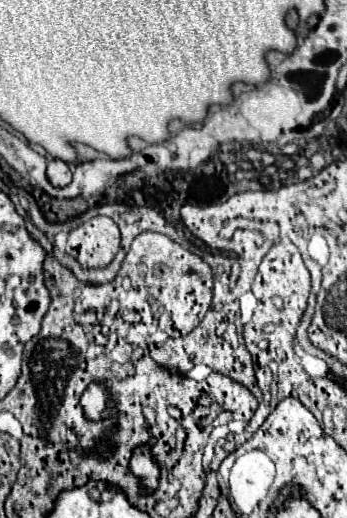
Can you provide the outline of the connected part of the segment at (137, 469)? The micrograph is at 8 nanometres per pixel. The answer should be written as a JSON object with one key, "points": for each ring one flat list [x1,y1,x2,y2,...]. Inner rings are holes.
{"points":[[151,437,143,445,137,445,129,459,129,473,139,479,141,487,145,489,145,495,151,495,157,491,159,475,161,475,161,467,153,459,153,445,155,445,155,437]]}

